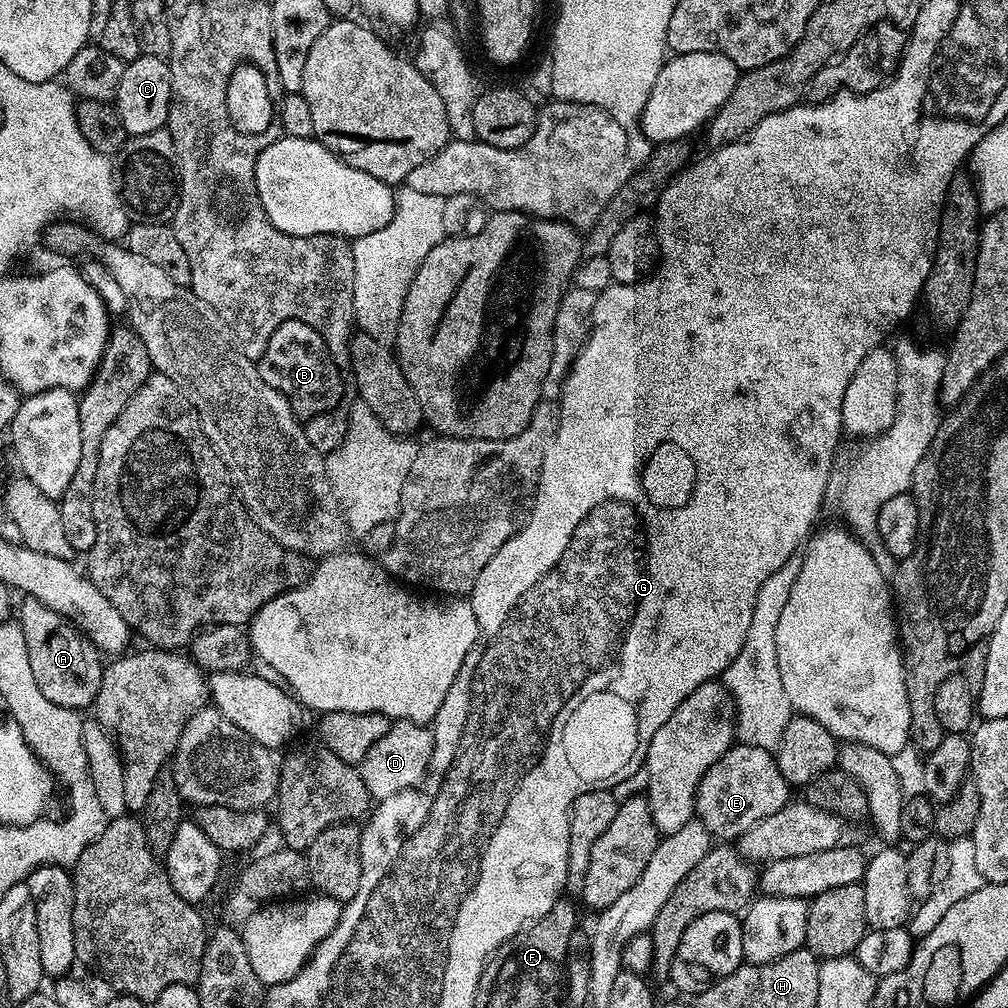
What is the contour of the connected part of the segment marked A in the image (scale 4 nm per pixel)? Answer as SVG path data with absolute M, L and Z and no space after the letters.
M24 596L21 601L18 604L18 623L26 640L30 674L34 674L38 690L42 690L50 702L63 708L91 709L102 686L105 665L100 664L101 653L79 628L75 628L62 614L50 610L50 606L38 602L32 596Z

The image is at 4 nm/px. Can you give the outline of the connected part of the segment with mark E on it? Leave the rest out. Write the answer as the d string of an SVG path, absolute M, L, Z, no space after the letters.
M737 743L729 748L726 754L722 754L722 758L718 758L718 762L714 762L714 766L710 766L710 770L706 770L706 774L700 779L700 785L696 788L694 816L706 826L706 830L711 832L713 837L732 842L743 832L750 830L750 826L762 822L762 818L770 818L770 814L778 814L778 810L786 807L790 803L788 791L788 779L782 774L782 770L778 770L776 757L769 749Z

